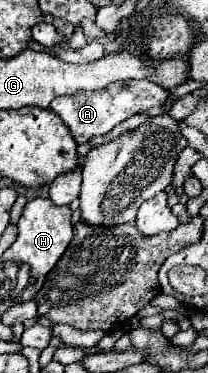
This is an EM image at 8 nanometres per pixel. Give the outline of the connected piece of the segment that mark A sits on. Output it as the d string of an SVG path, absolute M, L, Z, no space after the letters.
M132 81L126 87L112 85L100 93L98 91L80 91L74 95L56 97L50 103L50 109L54 109L60 115L60 119L64 121L64 125L68 127L68 131L72 133L76 143L86 143L90 137L106 135L108 131L114 129L114 125L118 125L120 121L124 121L136 113L142 113L150 107L162 107L166 97L168 97L168 91L158 87L152 81Z

